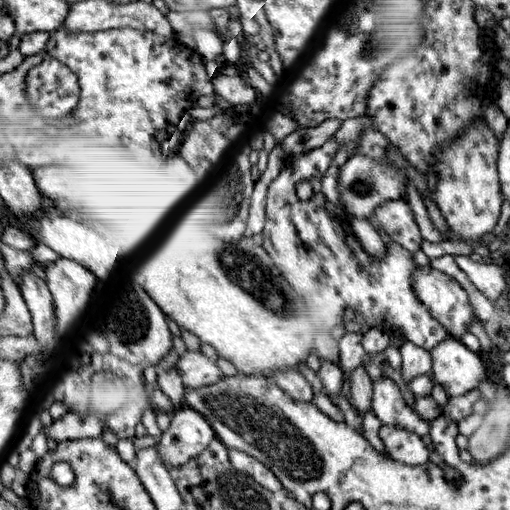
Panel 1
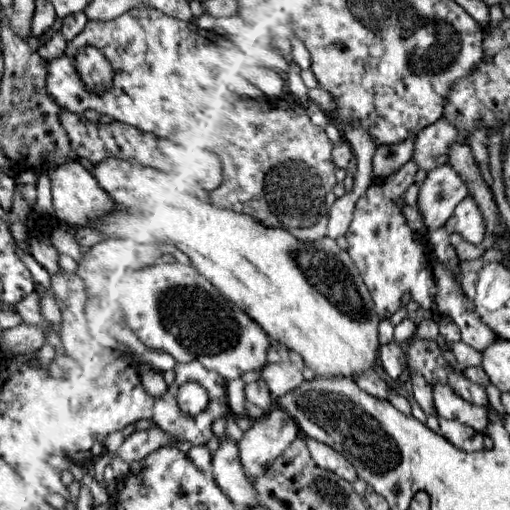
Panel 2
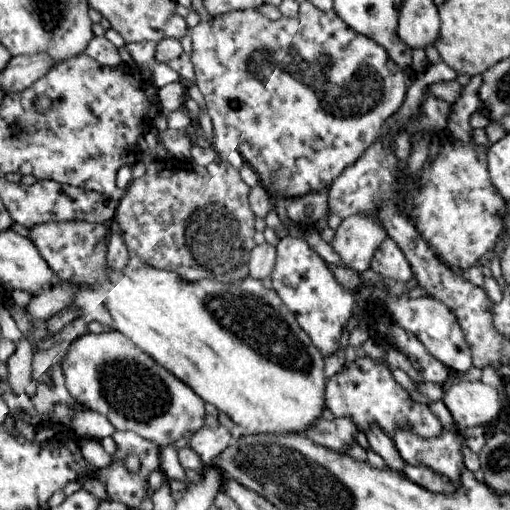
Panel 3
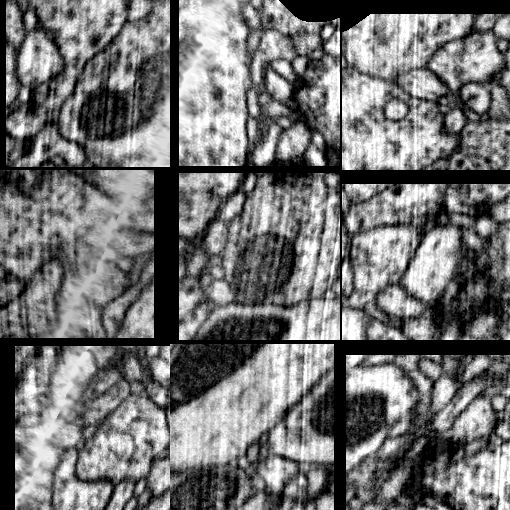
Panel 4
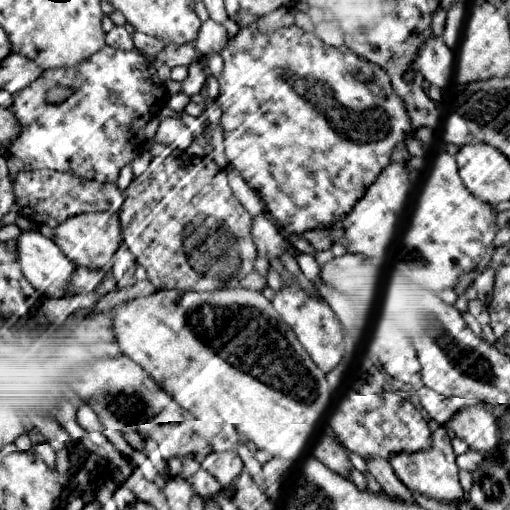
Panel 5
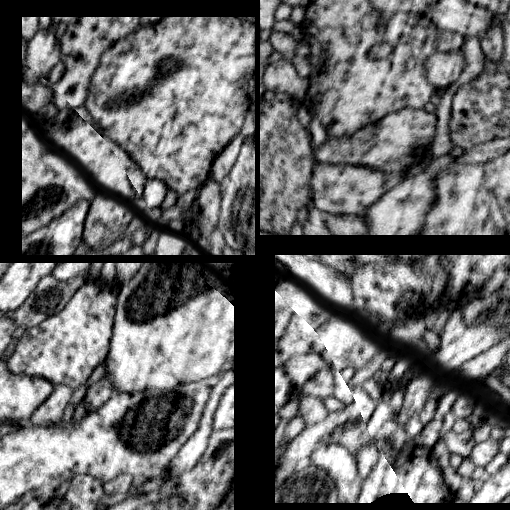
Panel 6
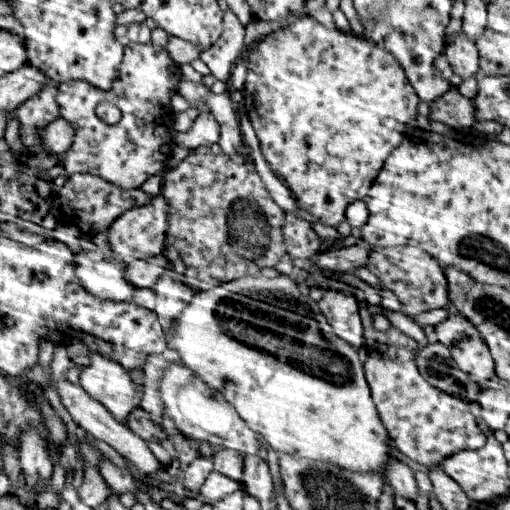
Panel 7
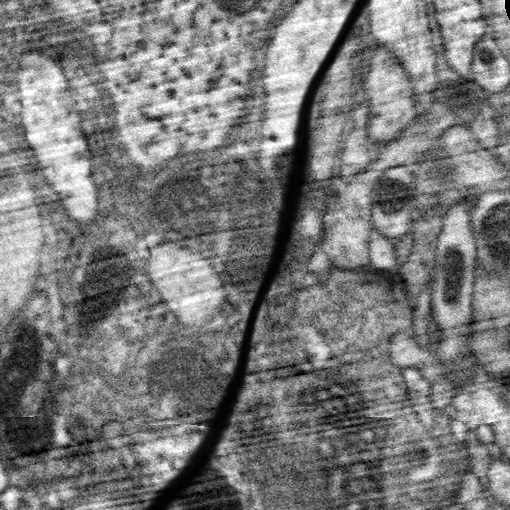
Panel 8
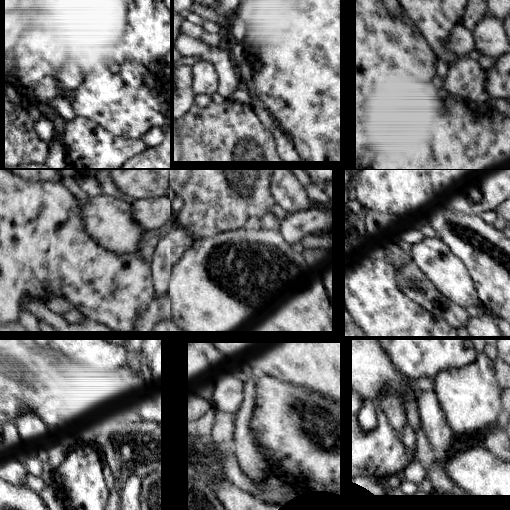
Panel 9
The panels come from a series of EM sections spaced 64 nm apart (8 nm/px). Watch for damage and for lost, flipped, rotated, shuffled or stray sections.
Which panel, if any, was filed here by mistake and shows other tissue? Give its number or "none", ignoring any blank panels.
8

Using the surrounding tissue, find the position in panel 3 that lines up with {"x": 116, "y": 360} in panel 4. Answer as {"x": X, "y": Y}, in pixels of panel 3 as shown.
{"x": 376, "y": 317}

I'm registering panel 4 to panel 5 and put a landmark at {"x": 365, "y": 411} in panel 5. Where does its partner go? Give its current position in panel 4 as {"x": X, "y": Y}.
{"x": 125, "y": 445}

